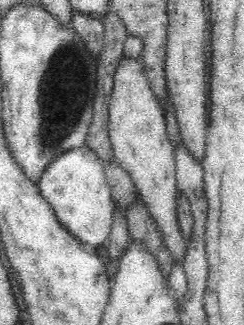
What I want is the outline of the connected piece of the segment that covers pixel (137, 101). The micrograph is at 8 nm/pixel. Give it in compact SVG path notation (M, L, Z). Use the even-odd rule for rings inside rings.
M121 56L113 76L113 90L109 101L109 134L115 162L131 176L137 195L143 200L144 207L148 208L151 218L155 218L159 234L163 234L163 246L167 246L173 260L182 263L188 242L183 241L178 226L174 146L169 140L163 108L148 83L143 62Z

